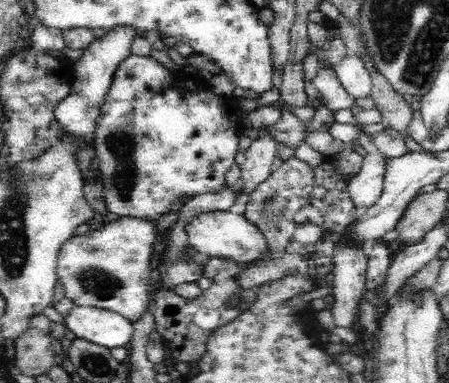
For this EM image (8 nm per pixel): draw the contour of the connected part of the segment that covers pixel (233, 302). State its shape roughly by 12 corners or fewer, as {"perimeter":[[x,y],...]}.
{"perimeter":[[221,259],[193,300],[157,289],[154,329],[178,362],[199,360],[214,329],[244,313],[257,287]]}

